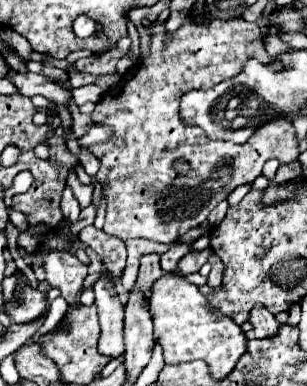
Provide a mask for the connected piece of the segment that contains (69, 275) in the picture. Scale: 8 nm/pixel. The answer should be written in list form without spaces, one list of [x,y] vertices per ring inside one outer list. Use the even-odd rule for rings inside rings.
[[[39,248],[35,256],[43,260],[47,282],[53,288],[59,288],[69,306],[79,306],[79,294],[83,290],[83,280],[87,278],[87,266],[81,264],[71,252],[43,252]]]

